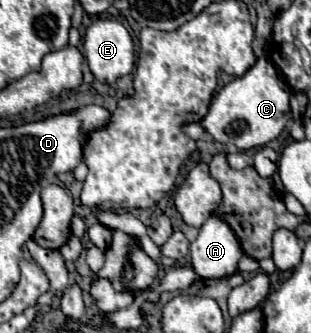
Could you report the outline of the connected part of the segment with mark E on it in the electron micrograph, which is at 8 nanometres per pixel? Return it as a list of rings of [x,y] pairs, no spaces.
[[[96,19],[86,27],[82,45],[92,75],[102,83],[114,83],[134,69],[132,37],[114,19]]]

